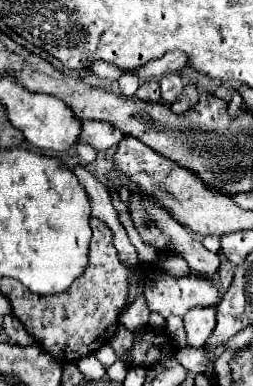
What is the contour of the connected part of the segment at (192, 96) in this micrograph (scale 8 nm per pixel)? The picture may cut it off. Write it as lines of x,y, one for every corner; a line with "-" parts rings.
187,85
183,89
183,93
179,95
179,99
171,105
171,111
175,111
177,115
183,115
183,111
187,111
189,107
193,107
198,102
199,94
195,85

